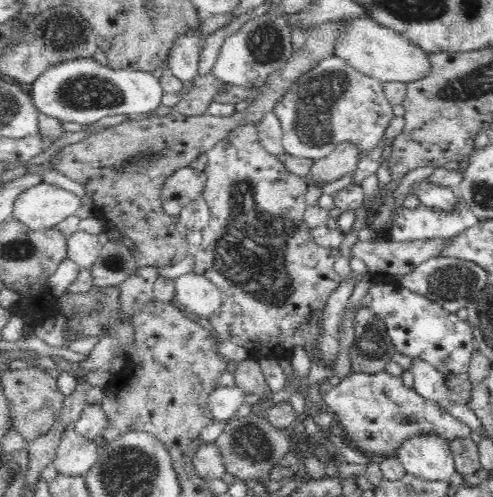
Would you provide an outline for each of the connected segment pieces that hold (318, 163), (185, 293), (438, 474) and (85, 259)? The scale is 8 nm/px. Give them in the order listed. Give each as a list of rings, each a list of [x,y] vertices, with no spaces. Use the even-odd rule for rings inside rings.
[[[342,144],[330,156],[316,160],[310,170],[309,179],[320,187],[339,181],[357,170],[359,149],[351,144]]]
[[[194,272],[181,275],[175,278],[175,286],[174,303],[195,319],[209,319],[224,304],[222,290],[204,275]]]
[[[416,436],[397,450],[397,459],[408,474],[425,481],[450,481],[456,472],[450,445],[440,436]]]
[[[79,230],[74,236],[68,237],[67,256],[81,269],[91,270],[103,249],[103,245],[98,240],[98,235]]]

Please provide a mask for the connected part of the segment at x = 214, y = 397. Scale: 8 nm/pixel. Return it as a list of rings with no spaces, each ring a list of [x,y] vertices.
[[[238,385],[231,387],[218,387],[212,392],[209,407],[214,421],[234,418],[236,412],[245,402],[247,390]]]

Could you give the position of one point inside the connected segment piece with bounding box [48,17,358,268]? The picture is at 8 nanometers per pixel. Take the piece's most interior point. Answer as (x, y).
(123, 168)

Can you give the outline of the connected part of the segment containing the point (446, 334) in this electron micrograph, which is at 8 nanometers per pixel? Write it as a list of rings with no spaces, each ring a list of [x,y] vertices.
[[[374,274],[371,280],[372,289],[366,294],[362,306],[369,307],[386,323],[388,336],[392,339],[396,351],[412,359],[422,358],[435,366],[446,378],[454,373],[467,374],[474,351],[477,350],[468,320],[461,320],[456,313],[447,311],[440,303],[434,303],[424,296],[401,288],[394,275]]]

